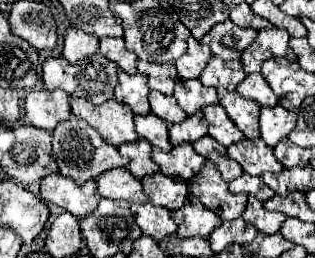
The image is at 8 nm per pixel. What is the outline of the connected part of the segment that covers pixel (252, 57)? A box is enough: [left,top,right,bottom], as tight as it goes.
[241,27,295,73]

